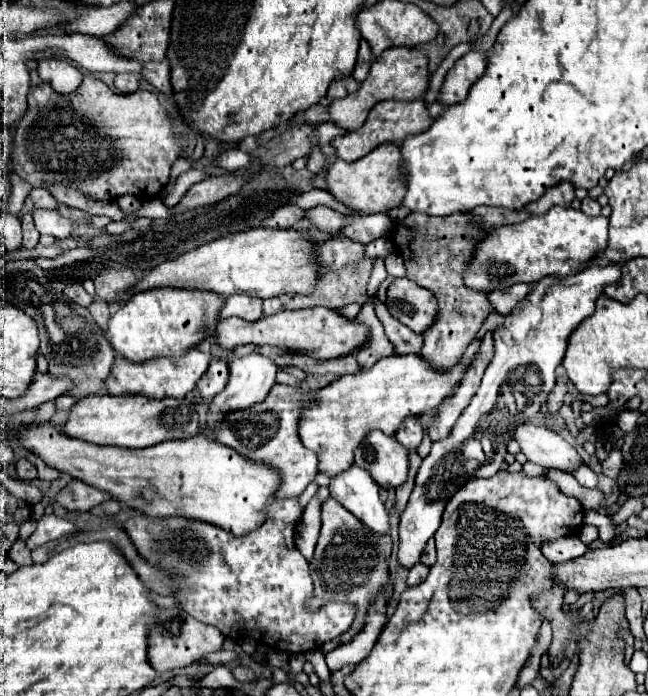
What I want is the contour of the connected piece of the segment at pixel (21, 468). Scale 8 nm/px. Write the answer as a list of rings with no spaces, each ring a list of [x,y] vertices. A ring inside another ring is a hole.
[[[21,458],[21,460],[17,460],[17,476],[21,480],[35,480],[37,478],[37,468],[29,460]]]

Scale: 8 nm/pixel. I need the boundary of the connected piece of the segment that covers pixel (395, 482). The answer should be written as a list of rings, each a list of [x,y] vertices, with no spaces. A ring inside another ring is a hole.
[[[375,430],[369,432],[363,444],[355,450],[355,464],[369,470],[379,486],[399,488],[407,480],[407,450],[395,440]]]

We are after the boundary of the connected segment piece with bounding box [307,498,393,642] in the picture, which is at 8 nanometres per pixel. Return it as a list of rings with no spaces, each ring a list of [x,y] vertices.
[[[333,498],[323,502],[323,526],[315,546],[315,554],[309,562],[309,572],[313,578],[313,596],[307,602],[311,610],[323,608],[331,600],[341,600],[355,604],[357,614],[355,622],[351,624],[349,632],[341,636],[341,642],[351,642],[353,636],[363,628],[365,614],[369,608],[369,600],[377,596],[389,578],[389,556],[391,556],[391,536],[377,536],[373,534],[359,518],[347,512],[339,502]]]

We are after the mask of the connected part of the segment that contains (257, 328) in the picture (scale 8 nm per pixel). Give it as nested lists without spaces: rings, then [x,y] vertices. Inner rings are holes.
[[[305,308],[305,310],[283,310],[273,316],[265,316],[257,322],[247,322],[241,318],[219,320],[217,334],[219,344],[223,348],[235,348],[239,344],[269,344],[277,348],[285,348],[289,352],[307,352],[315,354],[315,358],[329,360],[335,356],[347,356],[347,352],[355,352],[369,342],[369,328],[365,324],[353,322],[345,318],[339,310],[331,308]]]

